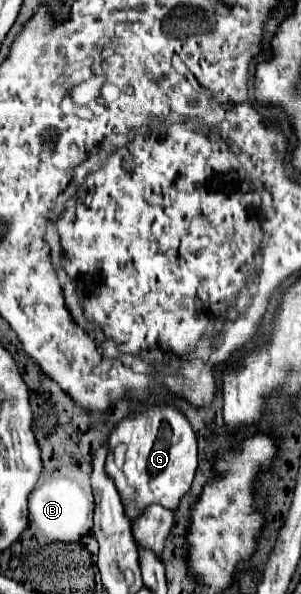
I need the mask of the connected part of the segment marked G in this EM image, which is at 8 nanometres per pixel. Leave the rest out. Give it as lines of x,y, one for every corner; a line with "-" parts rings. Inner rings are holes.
140,407
130,417
122,419
108,439
106,475
114,481
124,513
134,521
142,511
154,503
176,511
182,497
190,491
198,467
196,455
196,435
186,421
186,417
176,407
-
124,445
124,463
116,465
114,451

